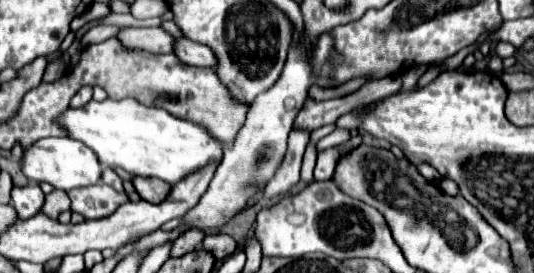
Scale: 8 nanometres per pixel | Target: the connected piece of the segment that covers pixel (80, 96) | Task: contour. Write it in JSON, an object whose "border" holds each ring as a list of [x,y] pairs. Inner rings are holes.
{"border":[[[84,86],[78,90],[78,94],[72,98],[70,102],[70,108],[82,108],[84,104],[88,104],[92,100],[92,88],[90,86]]]}

